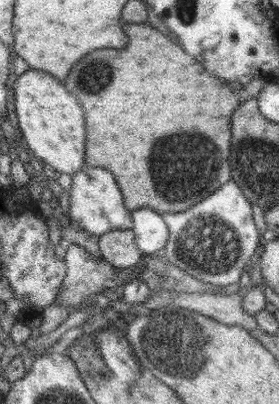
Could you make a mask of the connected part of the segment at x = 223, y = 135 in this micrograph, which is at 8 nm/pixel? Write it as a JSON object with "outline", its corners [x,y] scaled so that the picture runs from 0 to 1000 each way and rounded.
{"outline":[[[516,50],[516,57],[487,62],[487,72],[466,72],[466,106],[452,121],[351,121],[337,131],[323,131],[315,141],[294,141],[265,166],[251,171],[229,215],[287,250],[294,270],[301,270],[301,295],[308,295],[308,329],[315,329],[315,349],[308,349],[308,408],[337,413],[366,413],[387,418],[394,428],[409,428],[412,446],[441,478],[441,500],[452,517],[470,525],[502,515],[538,515],[570,530],[638,527],[681,517],[688,502],[724,498],[731,488],[746,488],[760,473],[774,473],[796,453],[824,448],[824,295],[839,272],[849,267],[853,248],[846,228],[839,228],[817,205],[781,191],[738,181],[738,171],[703,156],[681,136],[659,131],[649,111],[631,111],[602,92],[588,92],[573,77],[545,72]]]}

